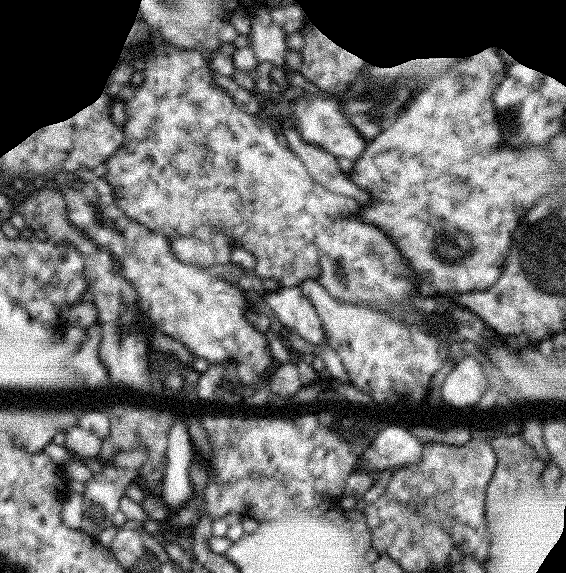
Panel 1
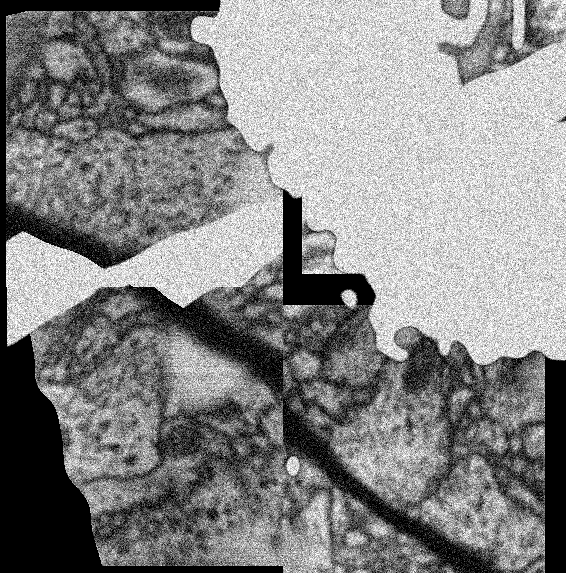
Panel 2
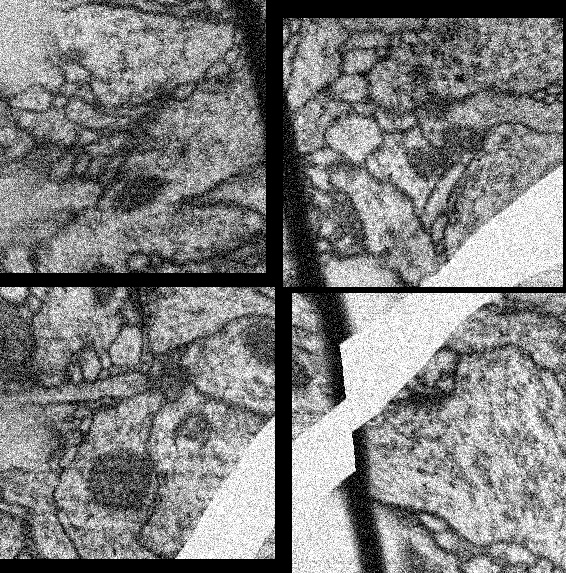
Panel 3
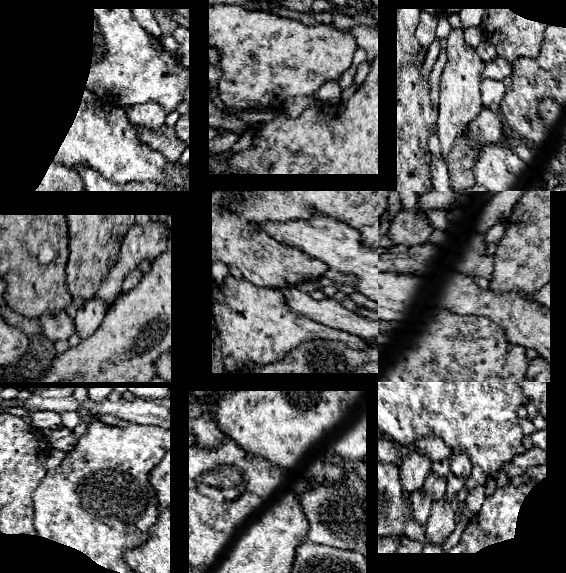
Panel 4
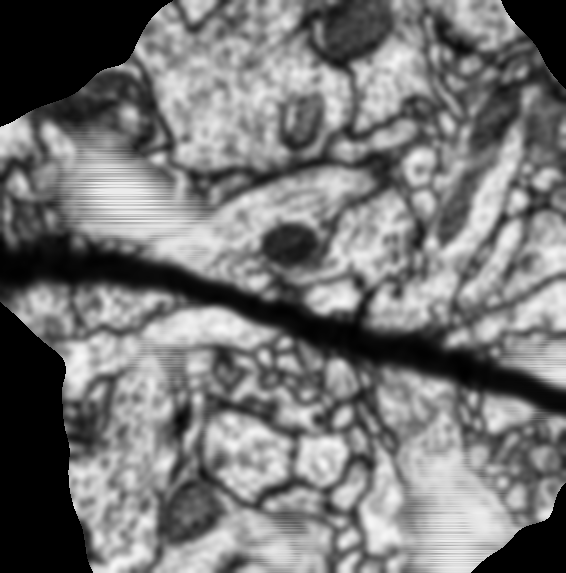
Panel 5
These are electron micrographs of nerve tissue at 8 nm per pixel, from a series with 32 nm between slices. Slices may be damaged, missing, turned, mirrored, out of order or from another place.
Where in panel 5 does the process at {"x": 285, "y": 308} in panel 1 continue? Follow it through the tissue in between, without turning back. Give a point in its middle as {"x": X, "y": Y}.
{"x": 320, "y": 300}

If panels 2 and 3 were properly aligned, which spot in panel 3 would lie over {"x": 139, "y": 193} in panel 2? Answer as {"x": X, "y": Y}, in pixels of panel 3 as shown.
{"x": 428, "y": 458}

